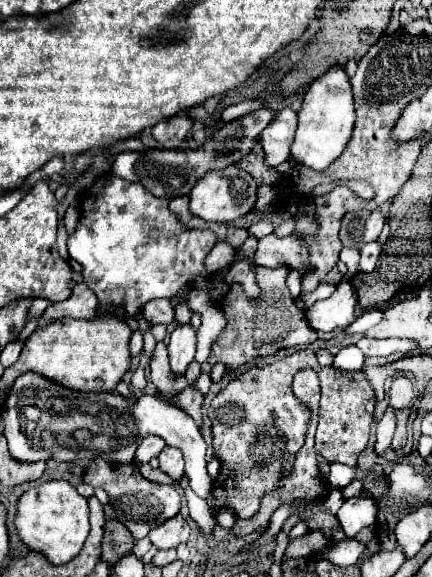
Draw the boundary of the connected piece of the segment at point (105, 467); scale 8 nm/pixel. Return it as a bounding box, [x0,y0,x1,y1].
[86,458,180,538]

